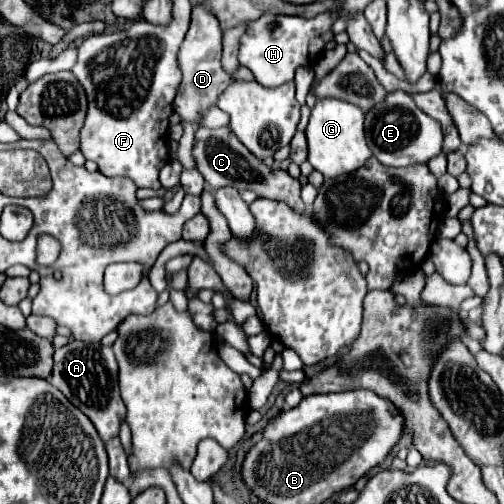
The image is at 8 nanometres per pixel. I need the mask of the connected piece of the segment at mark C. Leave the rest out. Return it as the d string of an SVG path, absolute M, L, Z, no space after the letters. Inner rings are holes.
M200 127L196 131L196 141L194 141L194 159L196 159L198 171L204 175L206 183L210 187L214 187L214 189L220 189L220 187L226 187L226 185L236 187L238 191L250 189L258 197L284 201L284 203L292 205L298 211L304 211L306 209L306 205L300 199L302 183L298 179L290 177L288 171L284 171L284 169L270 169L266 163L262 163L258 157L254 157L238 141L238 137L232 133L230 127L220 127L220 129Z

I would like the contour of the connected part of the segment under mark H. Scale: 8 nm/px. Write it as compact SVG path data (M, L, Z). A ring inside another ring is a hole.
M340 3L334 5L330 13L326 11L312 19L266 13L264 17L248 23L248 31L240 39L238 61L240 61L240 65L246 65L254 73L256 81L264 87L278 87L286 81L292 81L296 67L310 65L310 57L318 55L324 49L326 41L330 41L334 37L332 23L336 21L336 17L340 13L342 13Z

